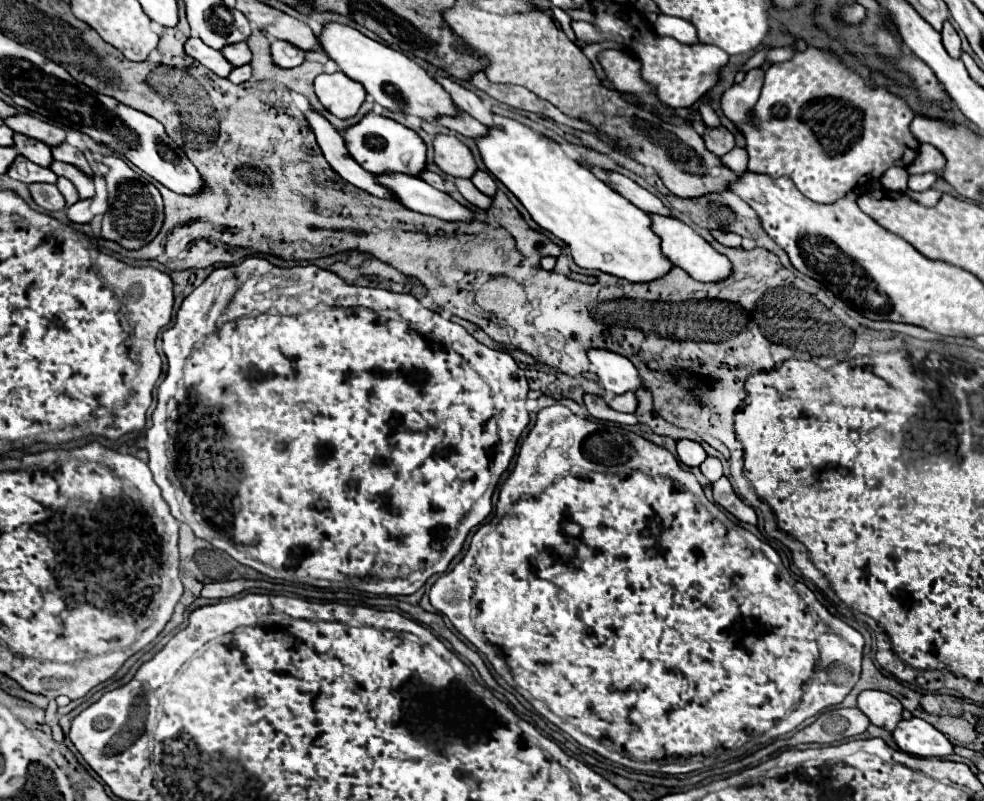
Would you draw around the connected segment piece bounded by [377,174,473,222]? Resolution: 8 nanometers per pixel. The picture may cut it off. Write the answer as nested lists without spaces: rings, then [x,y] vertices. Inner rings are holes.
[[[389,174],[389,176],[377,176],[377,180],[385,188],[393,190],[397,200],[413,212],[435,216],[441,220],[451,220],[451,222],[473,220],[473,212],[469,208],[461,206],[449,194],[433,190],[429,184],[425,184],[419,178],[403,176],[403,174]]]

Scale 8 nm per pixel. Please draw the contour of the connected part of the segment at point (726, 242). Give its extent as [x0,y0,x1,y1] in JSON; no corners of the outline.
[711,230,741,248]

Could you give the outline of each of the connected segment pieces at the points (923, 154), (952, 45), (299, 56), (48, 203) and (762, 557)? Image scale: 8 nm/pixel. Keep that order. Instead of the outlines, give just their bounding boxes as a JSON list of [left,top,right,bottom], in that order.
[[907,144,945,176],[941,20,961,58],[271,40,305,68],[29,184,65,212],[429,404,863,774]]

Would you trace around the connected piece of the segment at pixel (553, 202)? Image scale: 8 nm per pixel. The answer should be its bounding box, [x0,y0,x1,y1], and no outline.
[477,114,673,282]

